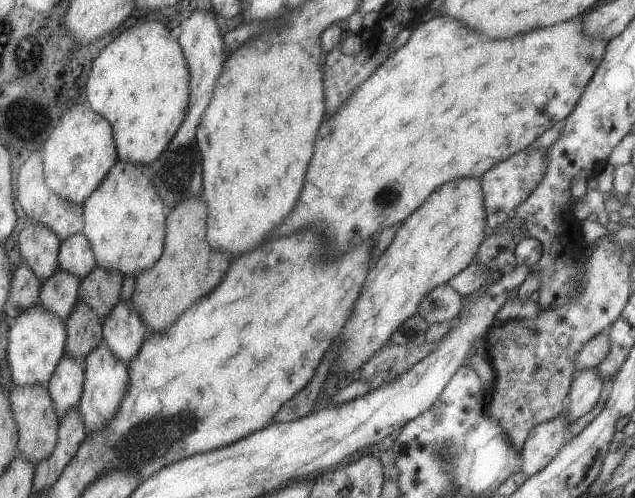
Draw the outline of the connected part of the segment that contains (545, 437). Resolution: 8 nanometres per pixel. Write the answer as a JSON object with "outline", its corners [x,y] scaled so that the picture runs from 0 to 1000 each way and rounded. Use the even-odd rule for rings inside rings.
{"outline":[[[885,829],[871,843],[838,859],[820,900],[820,946],[835,958],[857,942],[893,888],[888,869],[896,853]]]}

